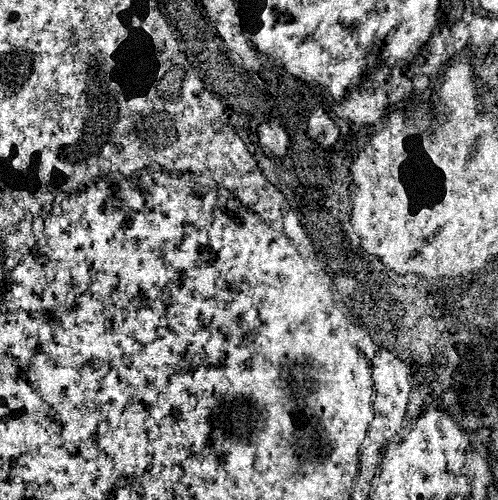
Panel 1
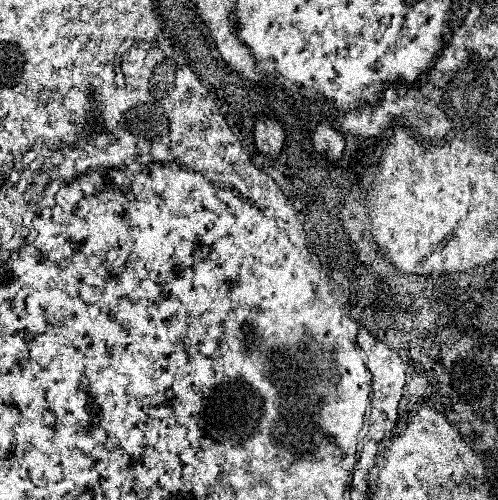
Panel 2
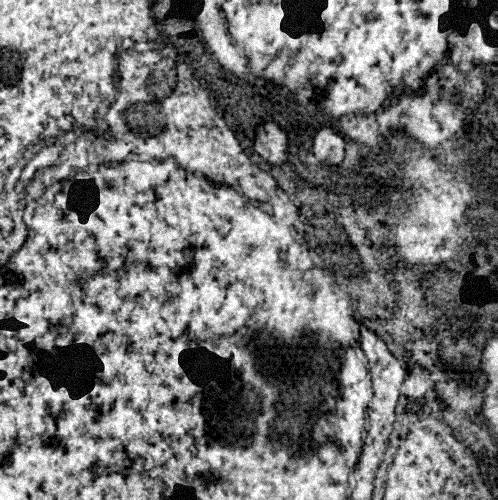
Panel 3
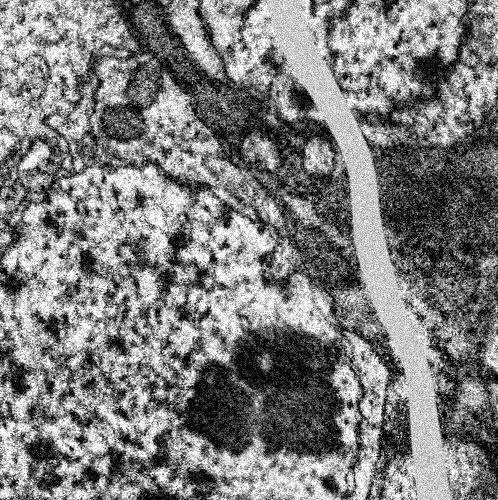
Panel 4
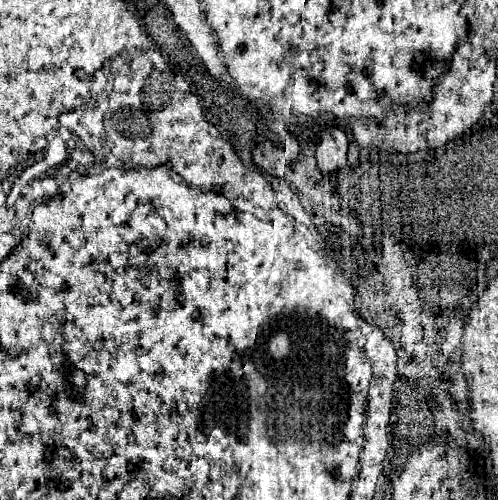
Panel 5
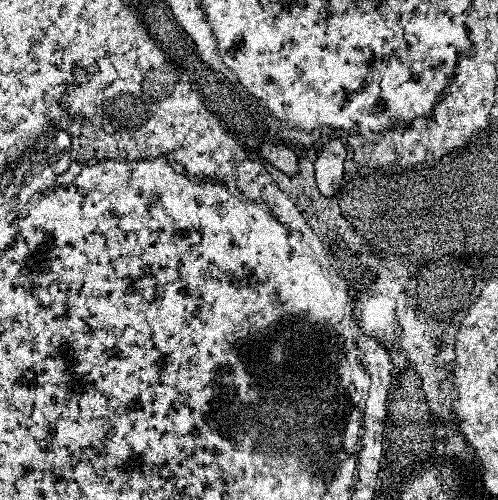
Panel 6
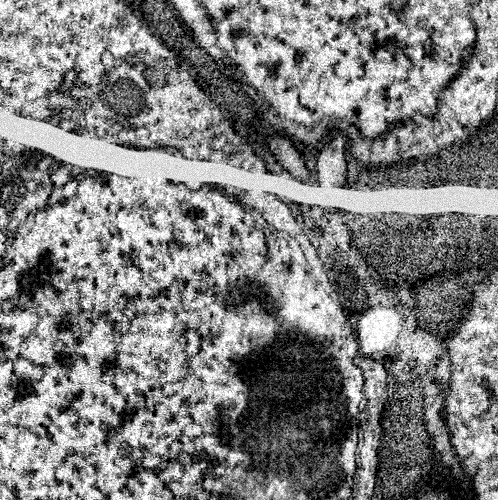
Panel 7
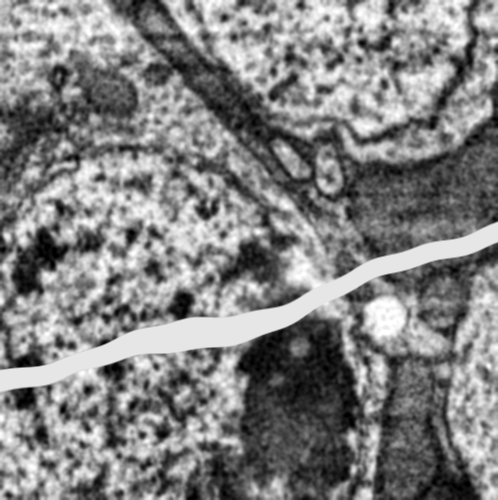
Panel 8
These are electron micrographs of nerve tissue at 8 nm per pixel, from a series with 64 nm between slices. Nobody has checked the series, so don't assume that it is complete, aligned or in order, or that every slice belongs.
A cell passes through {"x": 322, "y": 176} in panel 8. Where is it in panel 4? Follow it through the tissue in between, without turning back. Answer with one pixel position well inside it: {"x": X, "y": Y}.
{"x": 319, "y": 156}

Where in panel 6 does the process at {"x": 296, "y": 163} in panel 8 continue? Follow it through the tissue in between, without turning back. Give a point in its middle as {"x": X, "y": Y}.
{"x": 286, "y": 161}

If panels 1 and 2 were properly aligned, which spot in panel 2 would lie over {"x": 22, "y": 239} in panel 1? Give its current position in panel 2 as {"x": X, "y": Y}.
{"x": 16, "y": 231}

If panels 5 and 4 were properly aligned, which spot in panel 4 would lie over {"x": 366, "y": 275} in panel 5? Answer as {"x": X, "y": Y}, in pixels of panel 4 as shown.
{"x": 348, "y": 290}

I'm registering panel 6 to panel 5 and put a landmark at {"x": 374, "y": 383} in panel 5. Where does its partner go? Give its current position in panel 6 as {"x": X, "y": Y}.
{"x": 372, "y": 392}

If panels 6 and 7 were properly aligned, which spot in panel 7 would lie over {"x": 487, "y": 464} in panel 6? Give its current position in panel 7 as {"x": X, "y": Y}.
{"x": 485, "y": 477}

